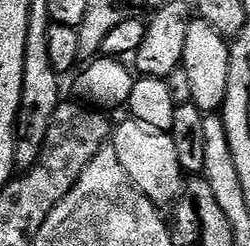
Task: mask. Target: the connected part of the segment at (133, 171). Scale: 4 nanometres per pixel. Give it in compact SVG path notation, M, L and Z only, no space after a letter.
M125 118L121 124L115 125L110 146L118 154L118 162L122 162L128 181L152 204L171 205L179 197L186 183L186 173L178 162L178 150L174 150L171 132L158 130L158 126L149 126L147 122Z

